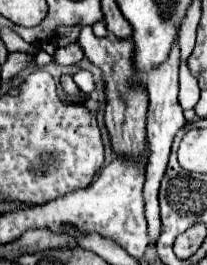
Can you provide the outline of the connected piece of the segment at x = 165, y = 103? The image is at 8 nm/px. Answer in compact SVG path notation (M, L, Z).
M173 44L173 52L169 52L169 58L165 60L165 66L157 66L157 70L149 72L149 78L145 78L145 86L149 92L149 112L147 112L147 142L149 142L149 164L147 164L147 180L145 180L145 216L149 224L149 240L151 244L157 242L161 222L159 222L159 202L157 202L157 192L161 178L167 168L167 158L171 150L171 142L175 134L187 124L183 116L183 108L177 102L177 68L179 68L179 44Z

